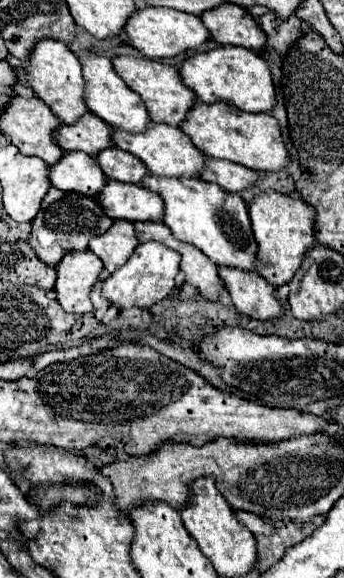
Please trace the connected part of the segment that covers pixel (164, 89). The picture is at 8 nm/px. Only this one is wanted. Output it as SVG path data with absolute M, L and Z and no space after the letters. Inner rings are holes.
M115 57L113 67L115 67L115 73L125 81L125 85L141 97L141 101L149 111L151 121L155 123L167 123L177 127L185 119L187 111L195 105L193 91L189 91L181 83L179 71L171 65L163 65L159 61L145 59L145 57Z

